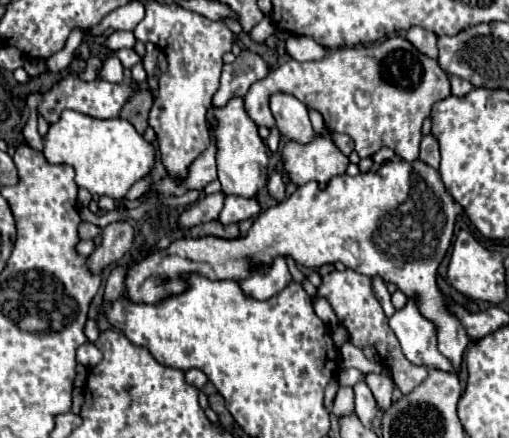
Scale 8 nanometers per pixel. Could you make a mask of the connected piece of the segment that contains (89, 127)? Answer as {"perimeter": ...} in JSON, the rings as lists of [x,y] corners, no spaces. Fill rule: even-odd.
{"perimeter":[[[64,111],[60,121],[50,125],[44,139],[44,157],[54,165],[72,165],[78,187],[120,201],[136,181],[152,173],[156,149],[126,119],[92,119],[78,111]]]}

